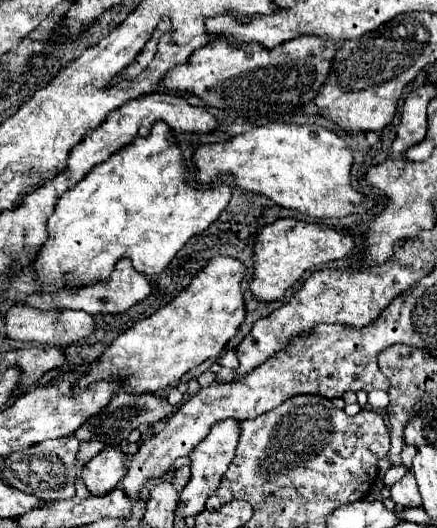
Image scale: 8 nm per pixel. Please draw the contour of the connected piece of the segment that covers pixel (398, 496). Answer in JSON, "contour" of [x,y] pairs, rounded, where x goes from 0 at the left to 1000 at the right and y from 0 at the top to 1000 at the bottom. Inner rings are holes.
{"contour":[[[934,892],[911,915],[897,919],[897,949],[920,960],[961,960],[961,934],[943,892]]]}

